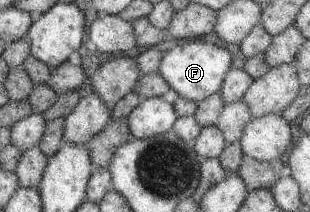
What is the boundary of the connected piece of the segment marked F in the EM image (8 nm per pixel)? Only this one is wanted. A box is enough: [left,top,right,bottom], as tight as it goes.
[157,40,230,103]

